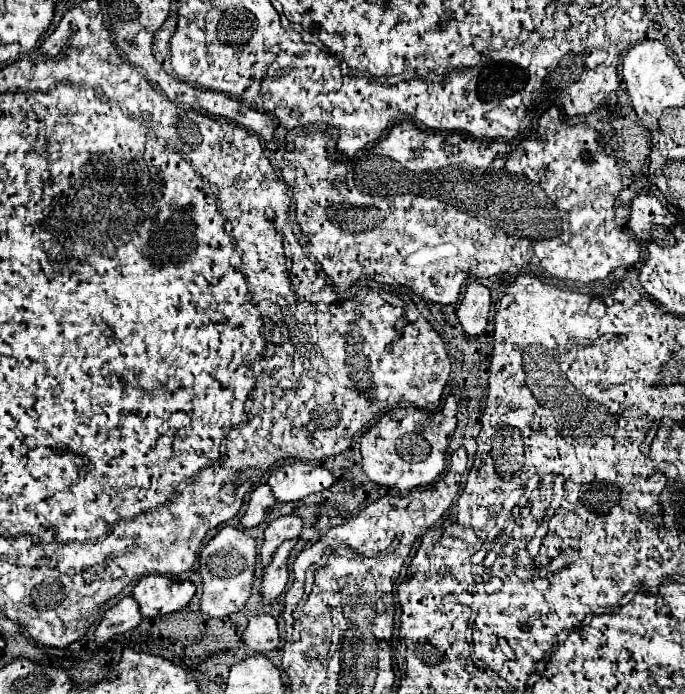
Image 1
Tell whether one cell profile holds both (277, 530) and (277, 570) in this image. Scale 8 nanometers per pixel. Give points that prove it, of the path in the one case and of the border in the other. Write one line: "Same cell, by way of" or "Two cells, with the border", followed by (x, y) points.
Two cells, with the border (265, 567), (267, 567), (271, 563), (273, 554), (277, 551), (277, 548), (279, 548), (279, 546), (283, 544), (283, 542), (297, 539)

